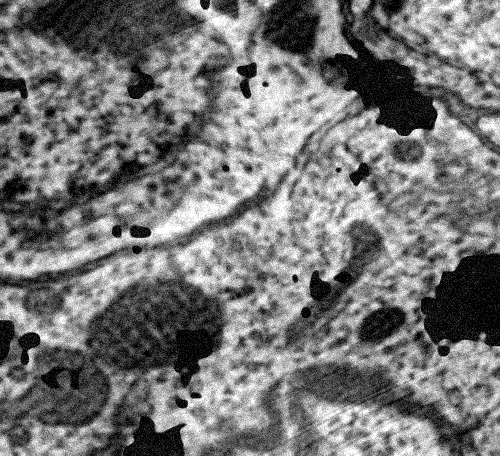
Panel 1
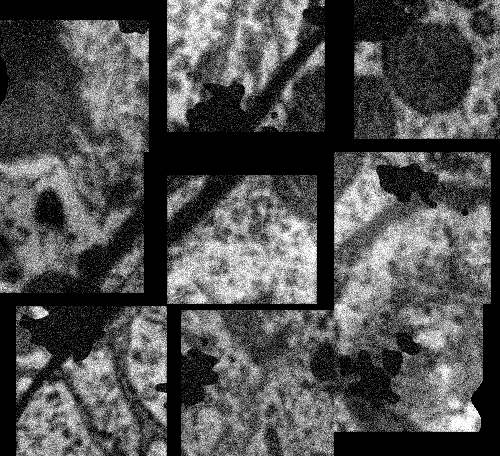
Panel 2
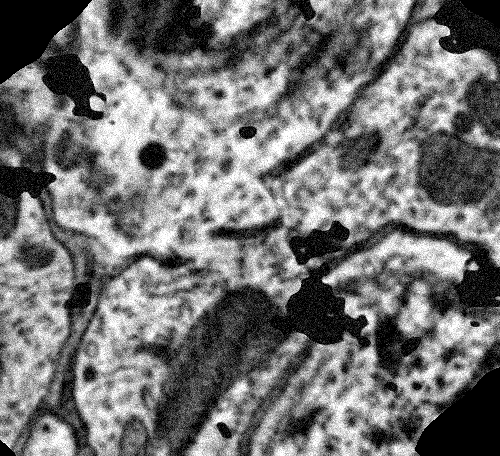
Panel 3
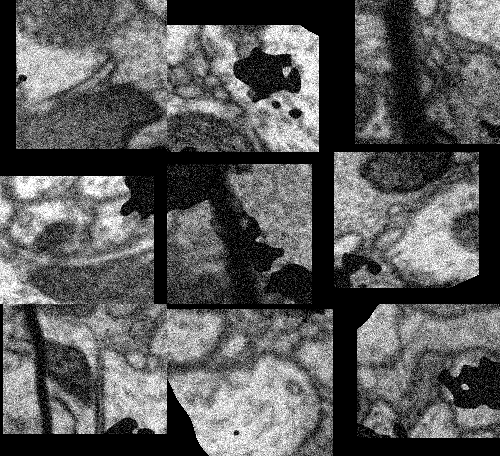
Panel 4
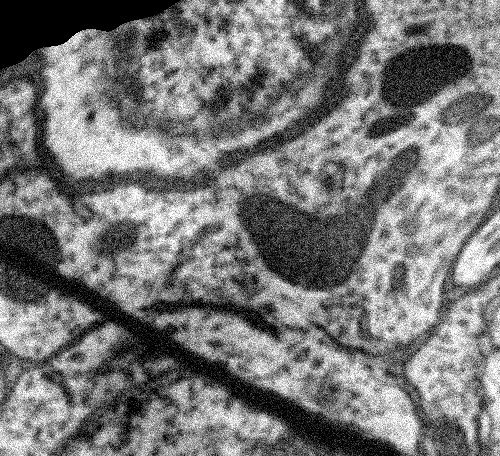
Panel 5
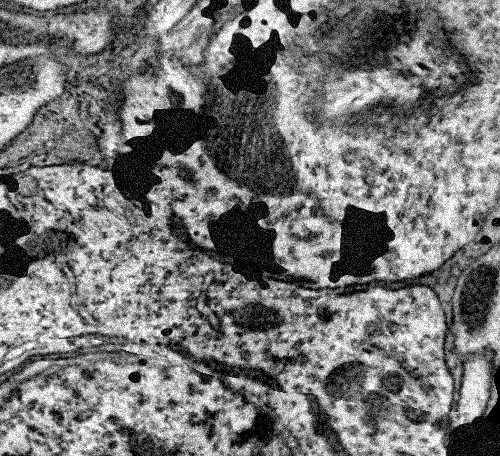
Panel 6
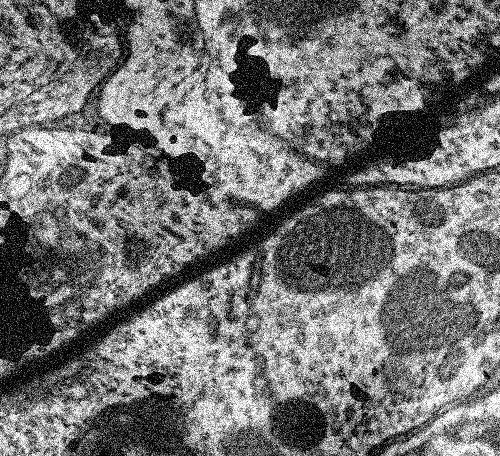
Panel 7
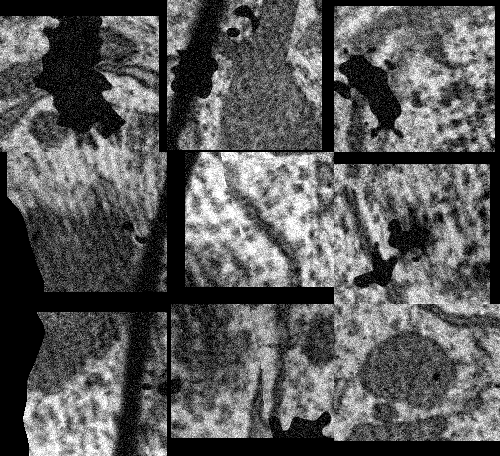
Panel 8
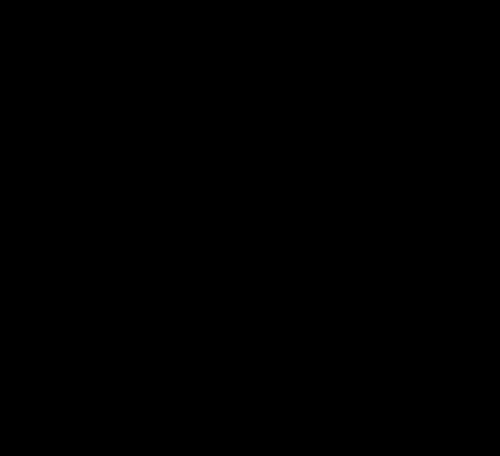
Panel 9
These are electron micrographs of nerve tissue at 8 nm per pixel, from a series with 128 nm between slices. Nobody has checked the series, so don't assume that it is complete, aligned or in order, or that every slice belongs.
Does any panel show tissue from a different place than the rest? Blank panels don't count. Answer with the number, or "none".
4

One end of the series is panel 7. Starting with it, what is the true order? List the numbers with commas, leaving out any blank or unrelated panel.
7, 1, 2, 5, 8, 3, 6

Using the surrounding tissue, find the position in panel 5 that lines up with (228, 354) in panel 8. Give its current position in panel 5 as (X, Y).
(104, 356)

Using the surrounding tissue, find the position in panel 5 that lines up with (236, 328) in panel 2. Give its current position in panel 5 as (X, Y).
(334, 260)

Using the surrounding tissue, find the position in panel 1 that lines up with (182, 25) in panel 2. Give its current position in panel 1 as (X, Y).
(84, 145)

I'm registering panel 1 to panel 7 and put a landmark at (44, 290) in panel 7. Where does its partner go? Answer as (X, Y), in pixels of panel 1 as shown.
(462, 221)

